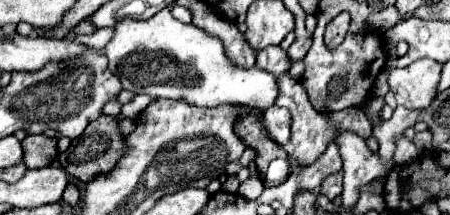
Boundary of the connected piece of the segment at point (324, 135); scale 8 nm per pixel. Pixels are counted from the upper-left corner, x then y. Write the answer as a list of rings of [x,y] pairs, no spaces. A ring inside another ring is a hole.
[[[289,72],[277,76],[277,86],[279,86],[279,96],[275,100],[277,106],[285,106],[291,110],[293,116],[293,124],[291,124],[291,144],[293,144],[293,158],[297,162],[297,166],[307,166],[311,162],[317,160],[317,156],[323,154],[323,150],[327,148],[327,144],[339,136],[341,132],[355,132],[361,138],[369,138],[371,136],[371,122],[367,120],[363,108],[349,108],[349,110],[341,110],[341,112],[329,112],[329,116],[321,116],[317,114],[317,110],[313,110],[305,88],[301,86],[299,80],[291,78]]]

